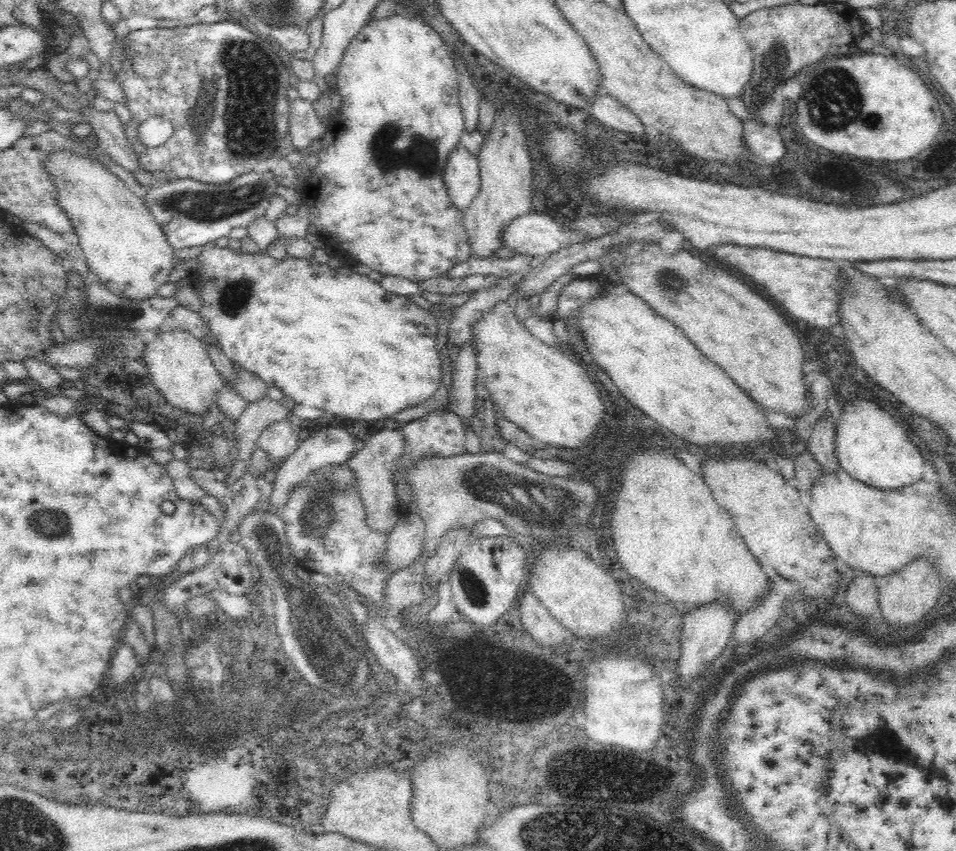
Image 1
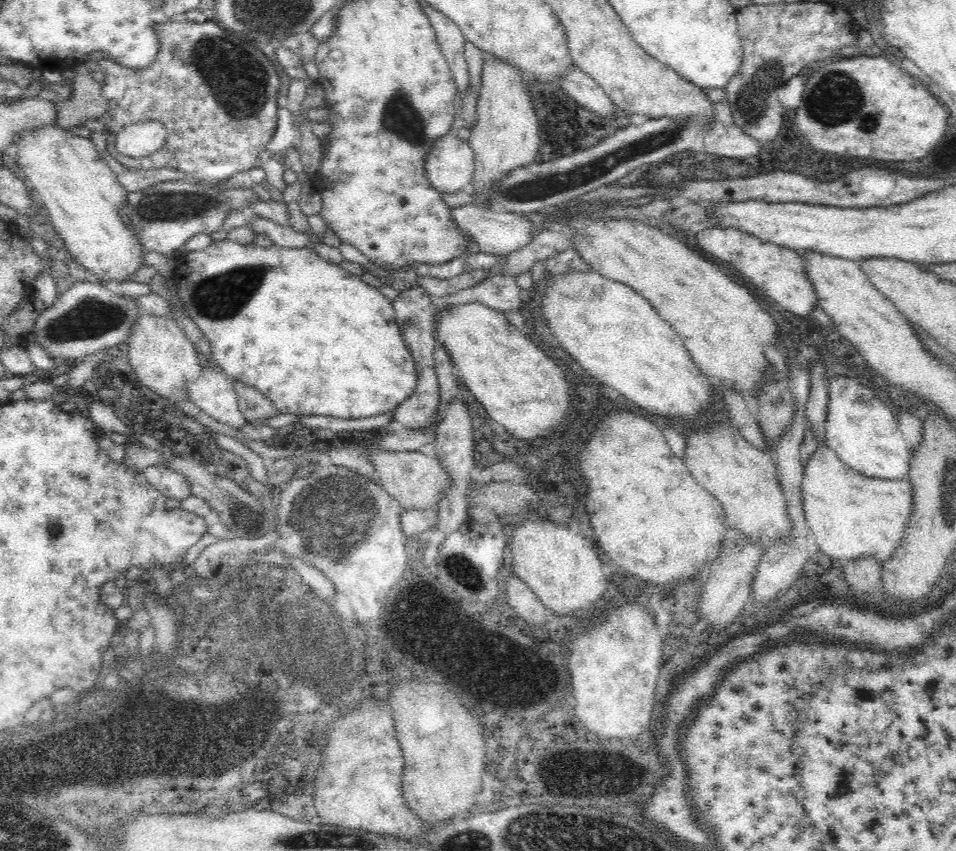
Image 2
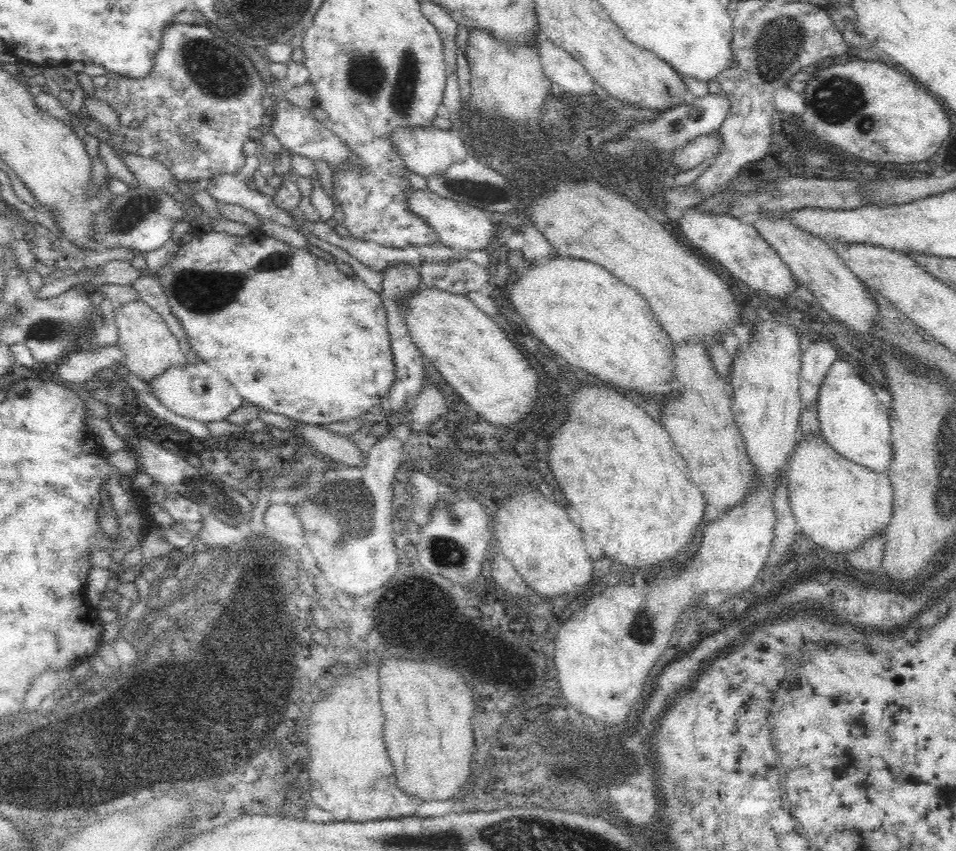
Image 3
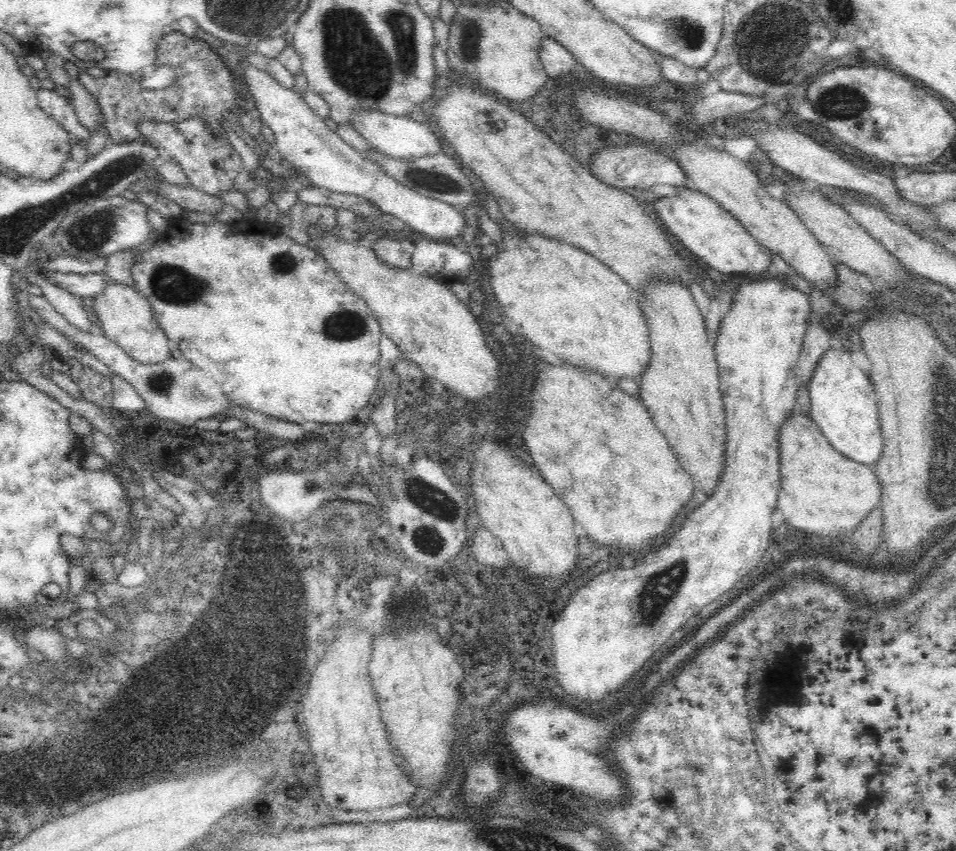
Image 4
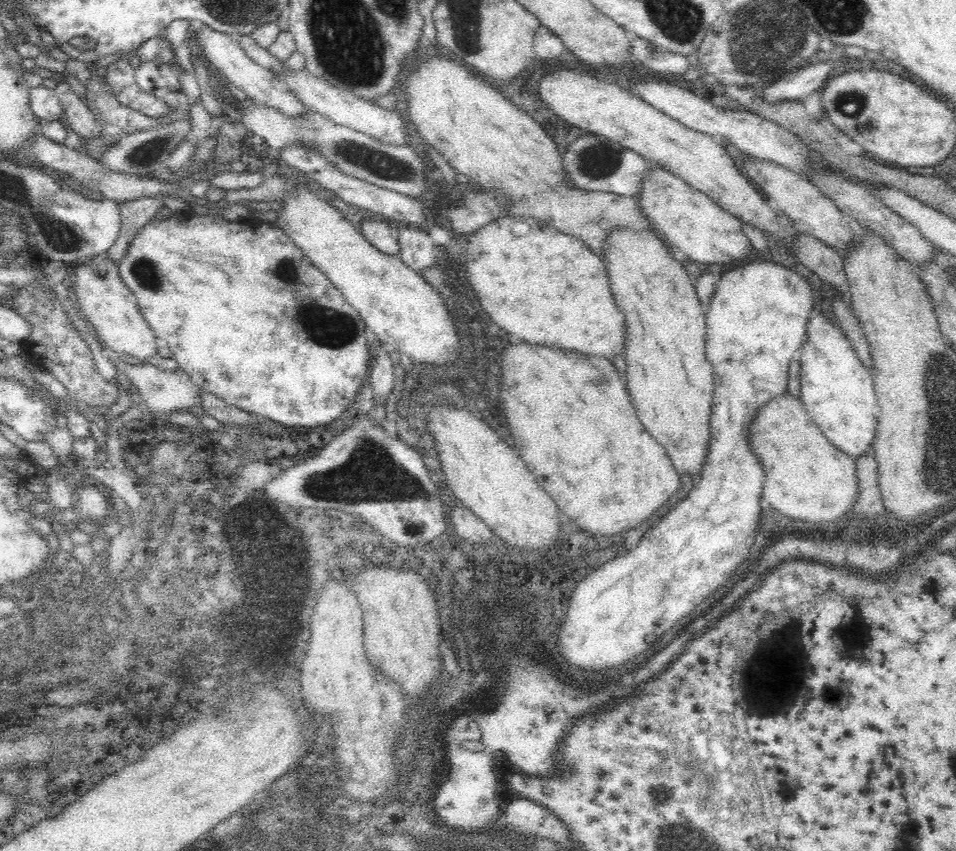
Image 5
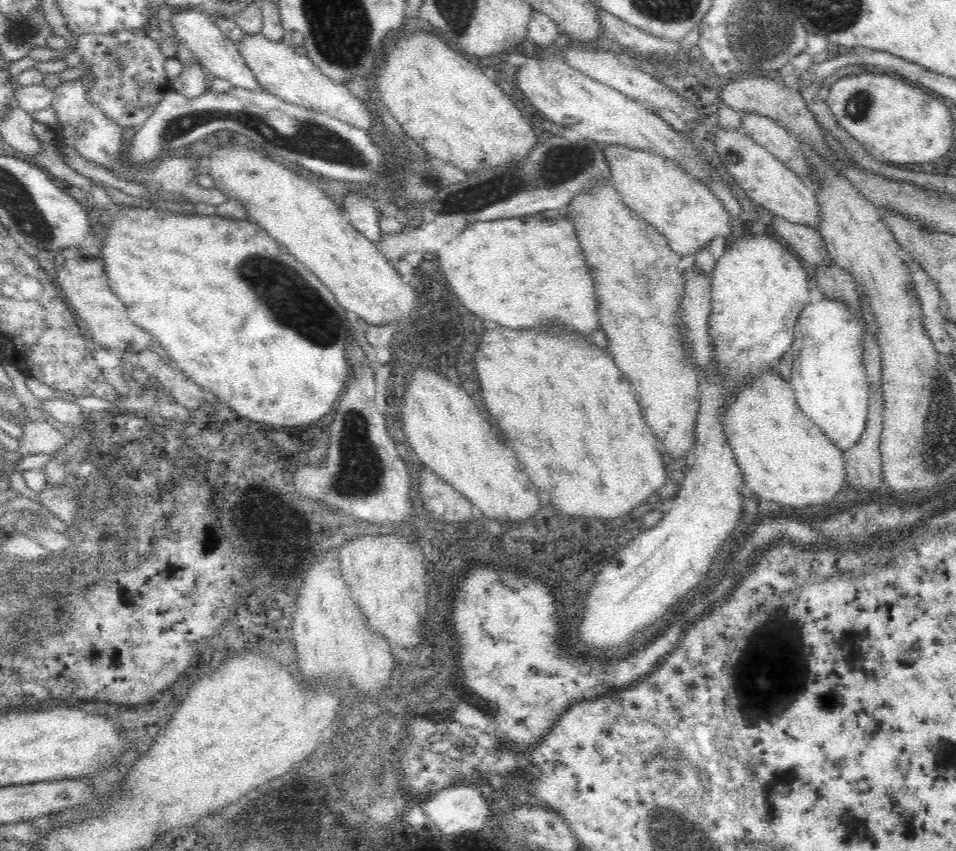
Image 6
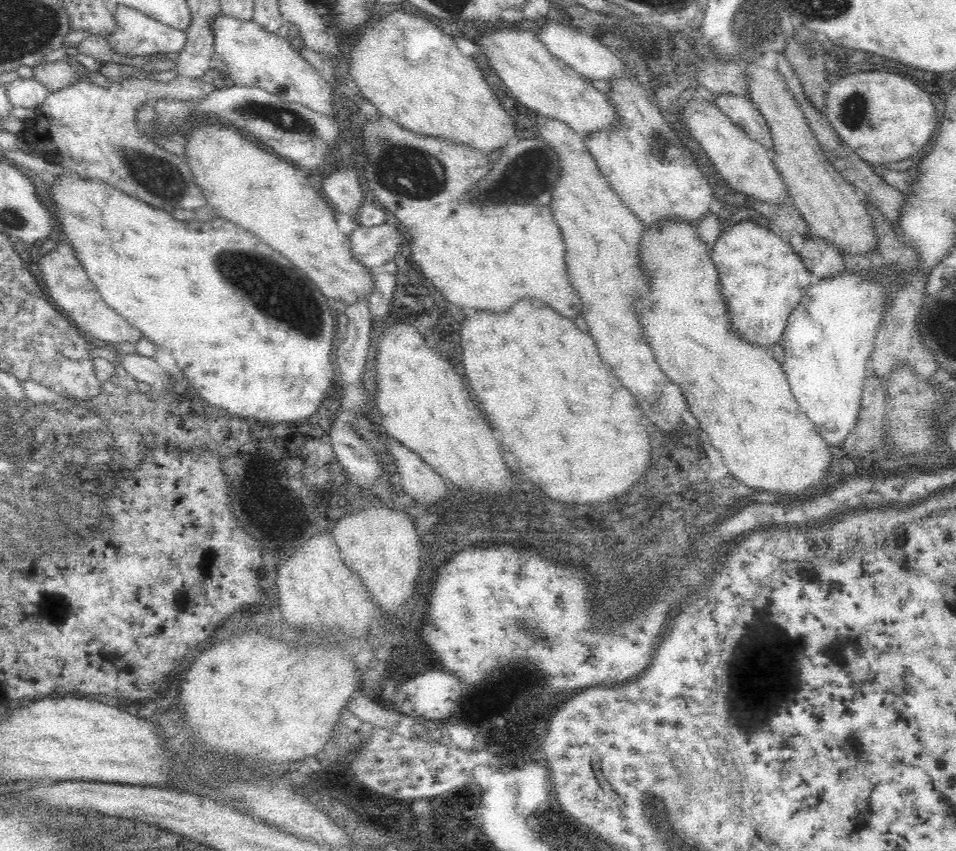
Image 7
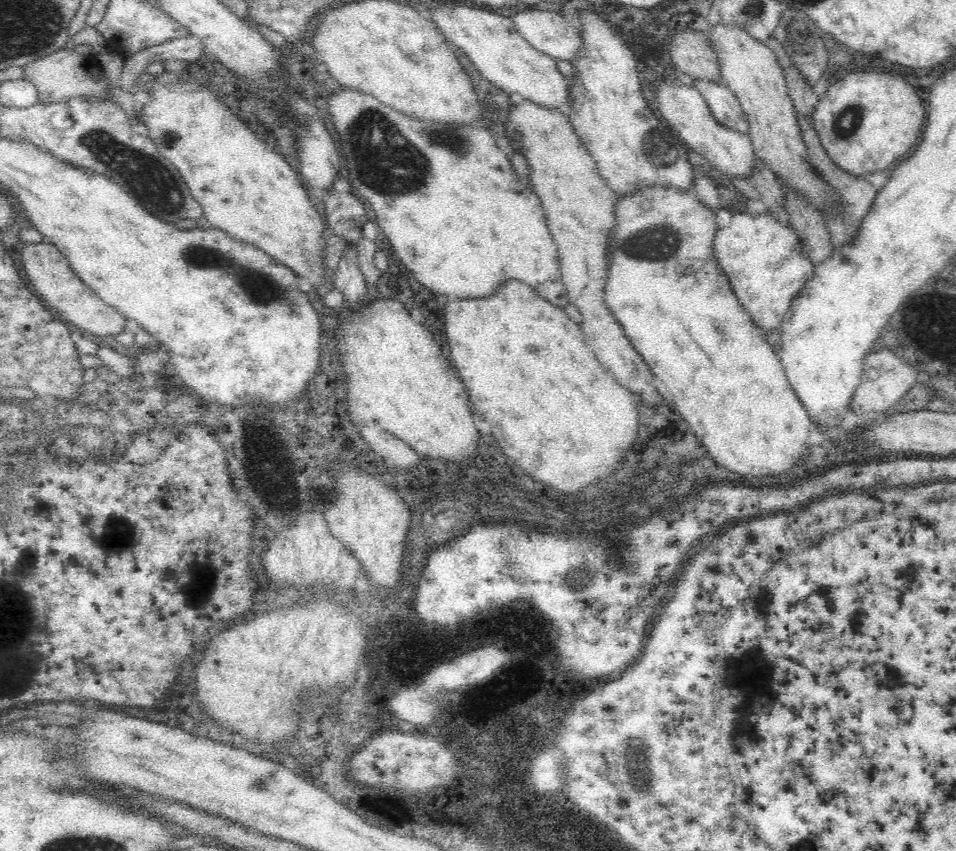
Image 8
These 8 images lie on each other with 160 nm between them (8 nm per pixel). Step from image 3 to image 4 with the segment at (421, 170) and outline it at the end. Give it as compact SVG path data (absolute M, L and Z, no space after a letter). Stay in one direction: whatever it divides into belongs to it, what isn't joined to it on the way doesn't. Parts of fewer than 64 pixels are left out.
M358 111L351 119L356 132L362 134L381 155L393 160L416 162L446 152L430 123L420 123L411 117L394 117L380 111Z

